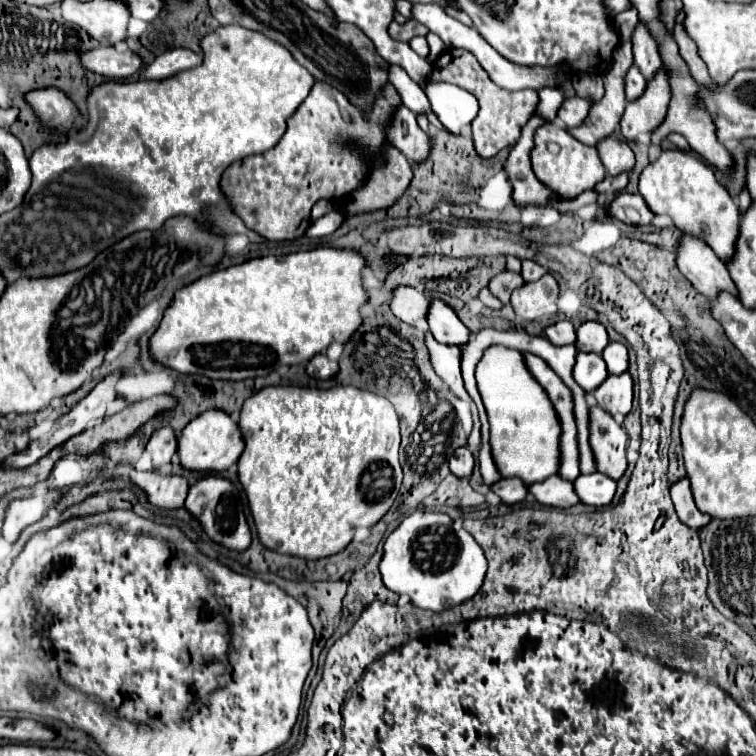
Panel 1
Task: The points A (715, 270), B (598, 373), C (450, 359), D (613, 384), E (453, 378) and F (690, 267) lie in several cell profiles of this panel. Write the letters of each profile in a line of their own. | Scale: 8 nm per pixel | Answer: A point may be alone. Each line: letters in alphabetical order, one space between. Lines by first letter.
A F
B
C E
D

